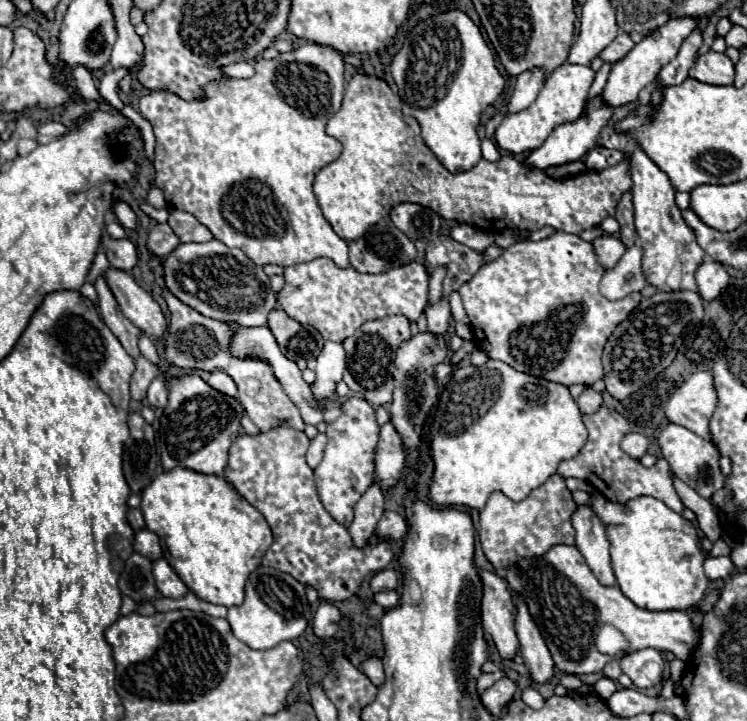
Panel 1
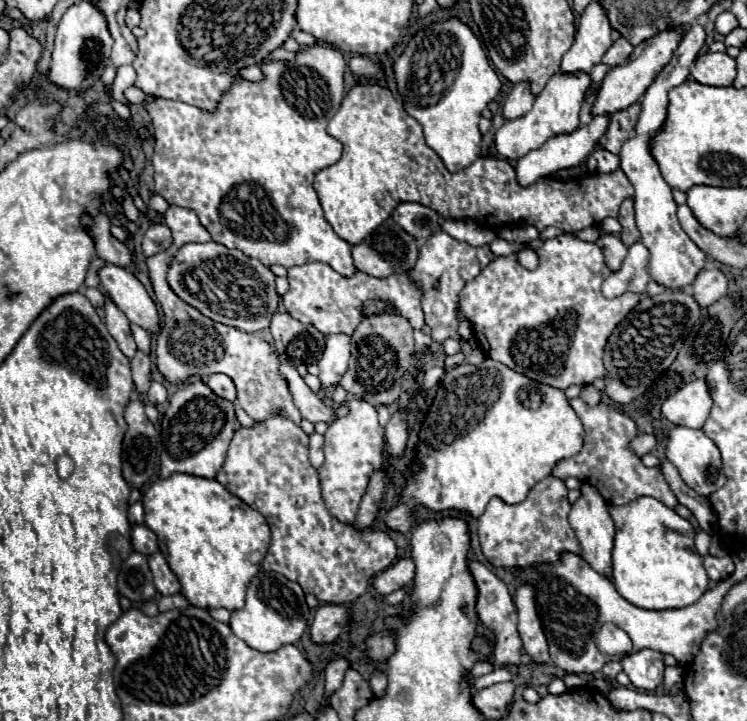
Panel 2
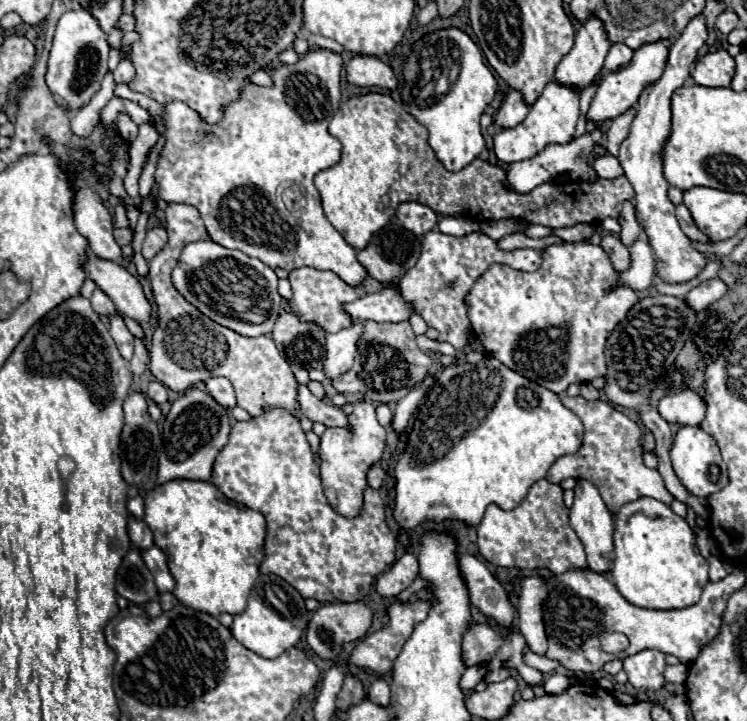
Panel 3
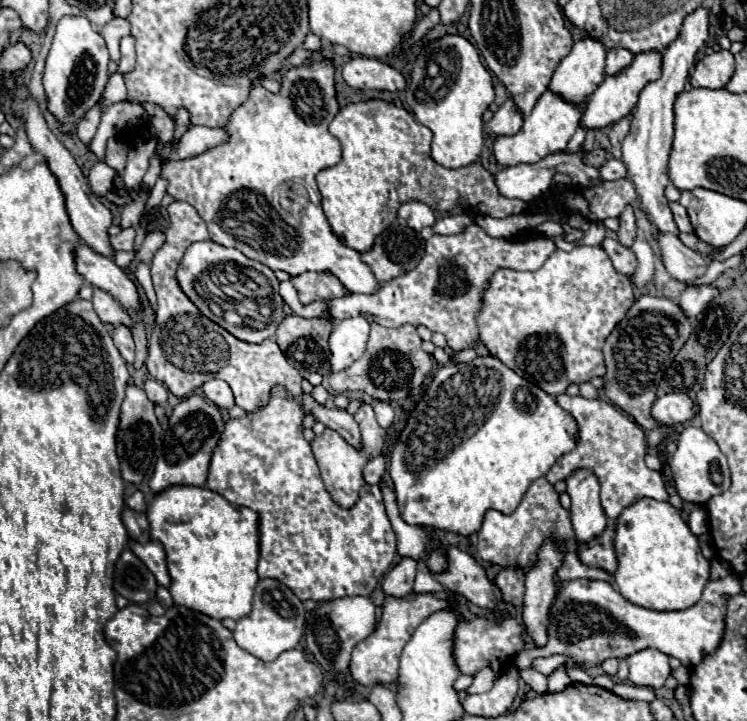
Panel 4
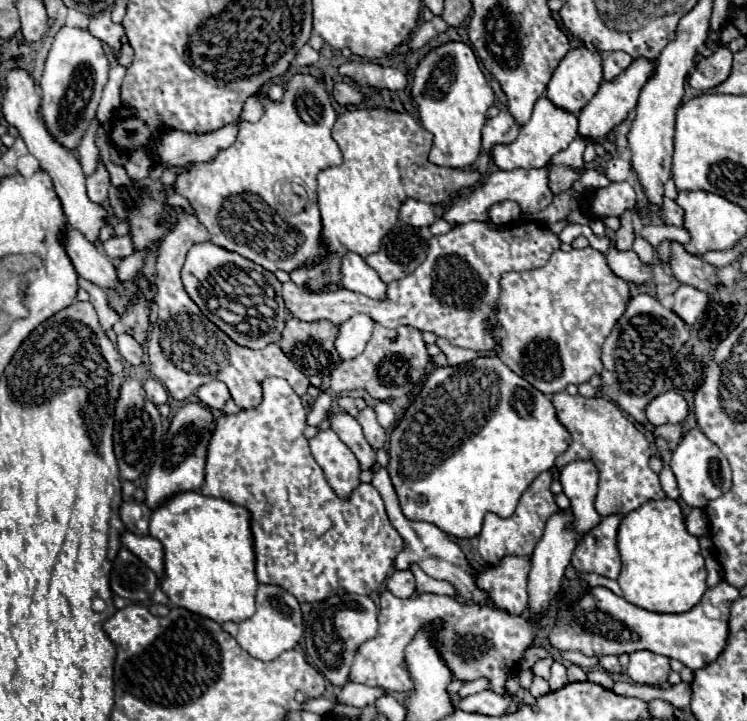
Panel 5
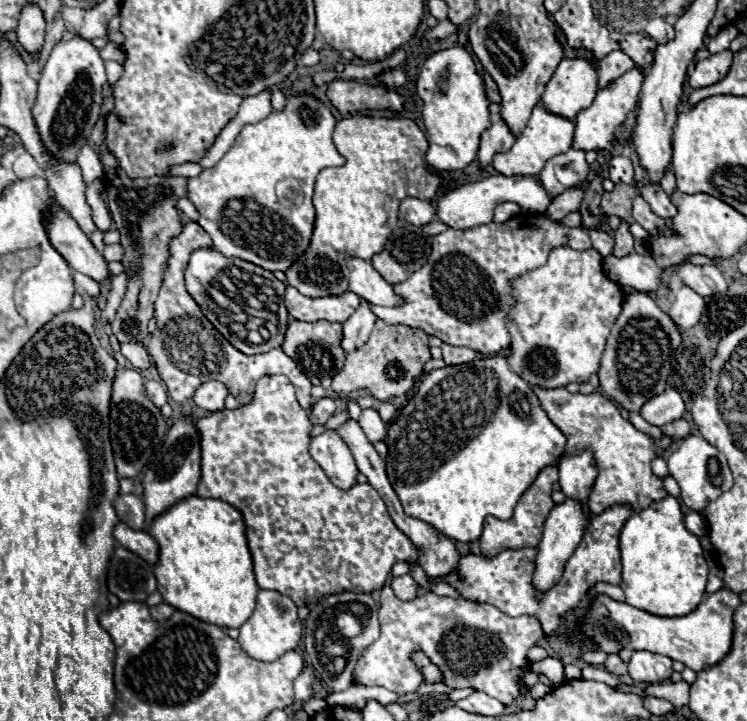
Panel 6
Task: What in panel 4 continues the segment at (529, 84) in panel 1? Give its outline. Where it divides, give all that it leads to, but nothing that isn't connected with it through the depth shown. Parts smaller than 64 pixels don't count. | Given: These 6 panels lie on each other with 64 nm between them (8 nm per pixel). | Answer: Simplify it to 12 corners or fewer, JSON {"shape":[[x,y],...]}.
{"shape":[[508,98],[486,124],[486,136],[514,136],[522,116]]}

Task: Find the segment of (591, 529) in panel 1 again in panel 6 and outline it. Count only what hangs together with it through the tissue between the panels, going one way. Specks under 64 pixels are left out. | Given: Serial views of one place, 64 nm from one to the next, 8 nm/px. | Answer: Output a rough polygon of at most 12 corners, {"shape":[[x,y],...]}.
{"shape":[[594,454],[560,456],[560,488],[566,496],[588,494],[596,480]]}

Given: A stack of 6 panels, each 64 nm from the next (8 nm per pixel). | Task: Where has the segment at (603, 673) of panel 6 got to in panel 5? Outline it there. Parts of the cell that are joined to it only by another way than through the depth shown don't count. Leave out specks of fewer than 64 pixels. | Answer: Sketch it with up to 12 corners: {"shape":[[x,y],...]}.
{"shape":[[590,670],[588,680],[608,688],[614,686],[614,678],[604,670]]}

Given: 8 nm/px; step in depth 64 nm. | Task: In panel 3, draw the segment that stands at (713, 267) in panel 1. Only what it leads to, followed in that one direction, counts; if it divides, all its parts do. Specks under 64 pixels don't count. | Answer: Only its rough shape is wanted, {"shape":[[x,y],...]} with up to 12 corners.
{"shape":[[716,278],[684,296],[694,312],[702,312],[728,290]]}

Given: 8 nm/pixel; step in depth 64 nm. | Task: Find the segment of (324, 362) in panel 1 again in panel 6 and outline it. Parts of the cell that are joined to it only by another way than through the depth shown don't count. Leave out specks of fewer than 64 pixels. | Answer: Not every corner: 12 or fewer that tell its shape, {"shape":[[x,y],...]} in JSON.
{"shape":[[370,302],[344,322],[344,350],[352,352],[370,338],[376,316]]}

